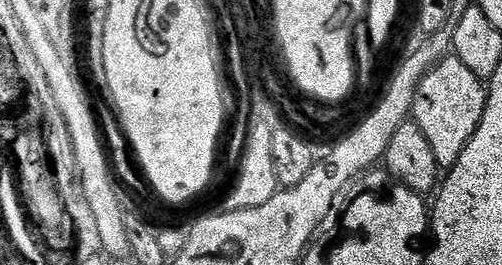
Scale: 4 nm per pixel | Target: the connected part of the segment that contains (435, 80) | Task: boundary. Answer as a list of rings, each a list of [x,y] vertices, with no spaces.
[[[453,57],[443,59],[423,77],[417,89],[412,119],[418,124],[424,137],[428,137],[428,146],[432,148],[439,168],[449,169],[456,165],[456,161],[460,161],[464,145],[472,141],[484,117],[486,93],[483,80],[478,79],[476,73],[472,73],[468,65],[464,65],[464,61]]]

